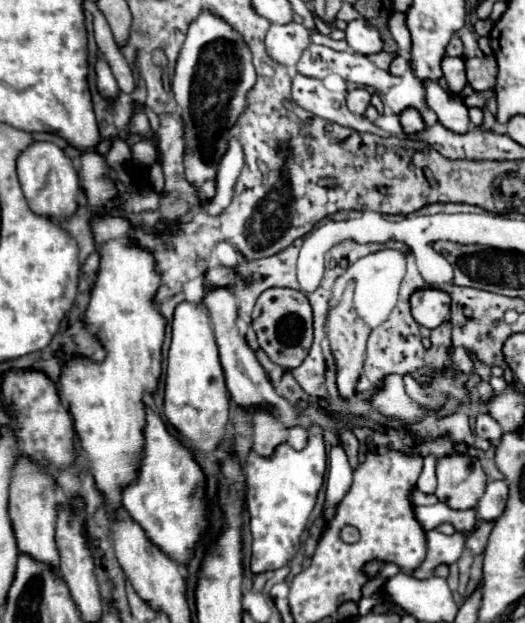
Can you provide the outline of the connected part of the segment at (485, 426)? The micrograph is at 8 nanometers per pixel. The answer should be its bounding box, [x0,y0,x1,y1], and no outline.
[475,414,503,442]

